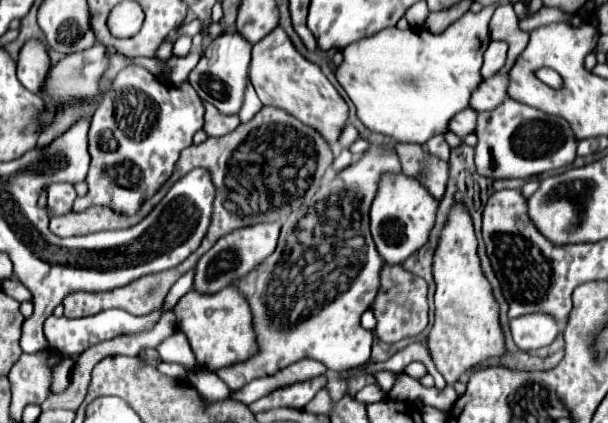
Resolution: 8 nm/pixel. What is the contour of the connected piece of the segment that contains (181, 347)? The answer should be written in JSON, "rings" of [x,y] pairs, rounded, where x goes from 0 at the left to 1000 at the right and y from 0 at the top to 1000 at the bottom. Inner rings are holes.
{"rings":[[[289,783],[283,797],[276,797],[273,806],[266,806],[257,820],[257,830],[260,830],[263,849],[273,853],[273,858],[296,858],[309,877],[322,872],[319,835],[313,830],[313,816],[306,811],[306,797],[299,797],[299,783]]]}

